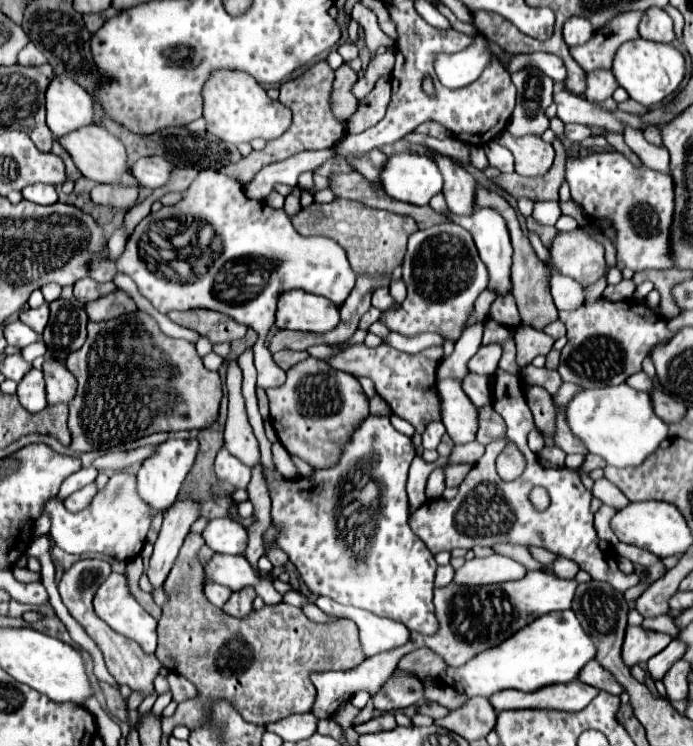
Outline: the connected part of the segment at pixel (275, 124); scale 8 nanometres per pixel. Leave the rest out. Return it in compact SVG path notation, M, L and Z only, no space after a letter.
M230 69L214 71L204 83L202 99L204 99L202 117L206 119L208 133L232 145L252 141L256 137L270 141L274 137L280 137L290 127L290 111L280 101L272 101L262 89L262 85L242 71Z

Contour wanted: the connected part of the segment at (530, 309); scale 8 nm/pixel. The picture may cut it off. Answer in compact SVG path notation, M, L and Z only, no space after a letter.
M482 185L476 187L476 195L474 195L474 207L476 209L482 209L482 207L490 207L494 211L498 211L504 221L506 221L506 227L508 227L508 233L510 233L510 239L512 239L512 247L514 247L514 265L512 265L512 285L514 285L514 297L516 297L516 305L518 305L518 311L520 311L520 317L524 323L530 323L530 327L536 327L536 329L542 329L546 323L558 319L558 311L556 311L556 305L552 301L552 295L550 295L550 275L544 267L544 263L536 257L532 245L528 243L528 237L522 233L520 229L520 223L516 219L516 213L514 209L508 205L508 201L504 197L500 197L498 193L494 191L488 191L484 189Z

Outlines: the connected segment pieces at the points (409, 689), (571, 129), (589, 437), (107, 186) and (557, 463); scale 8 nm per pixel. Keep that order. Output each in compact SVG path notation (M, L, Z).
M408 675L408 677L390 677L386 685L372 697L372 703L380 711L394 711L394 709L404 709L408 705L418 703L424 699L424 687L418 677Z
M566 125L564 127L564 135L574 143L574 145L580 145L584 139L588 139L592 135L590 129L586 129L584 125Z
M626 383L578 391L566 407L566 423L572 435L578 437L590 453L600 455L614 467L640 465L654 453L654 449L658 449L660 441L668 437L668 425L654 415L650 395L636 391Z
M104 183L96 185L92 189L92 201L100 205L112 205L120 209L130 209L136 203L138 189L136 187L126 187L120 183Z
M544 447L542 453L538 453L542 465L546 467L564 467L564 457L566 453L560 449L560 447Z

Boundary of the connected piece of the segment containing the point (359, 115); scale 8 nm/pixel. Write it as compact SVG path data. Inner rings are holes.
M383 76L376 81L376 87L368 93L368 97L359 100L358 109L348 119L348 133L360 133L372 125L376 125L391 100L391 80L389 76Z

